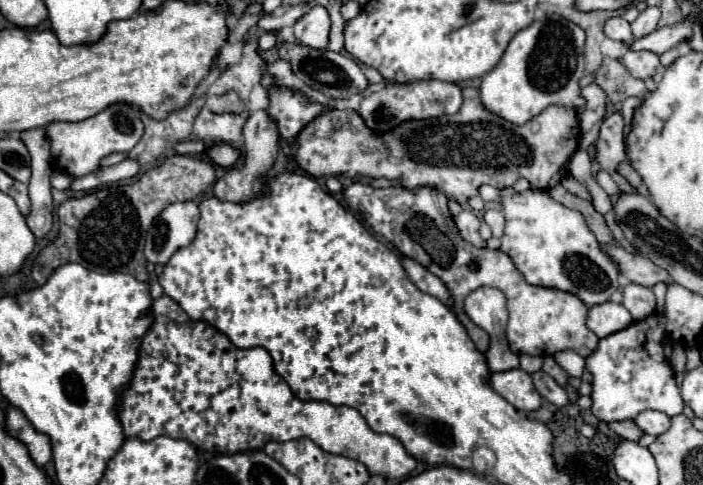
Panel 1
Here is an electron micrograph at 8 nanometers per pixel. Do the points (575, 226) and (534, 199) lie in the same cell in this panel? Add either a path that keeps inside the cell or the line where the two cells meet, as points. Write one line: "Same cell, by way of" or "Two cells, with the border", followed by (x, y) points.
Same cell, by way of (552, 223)

